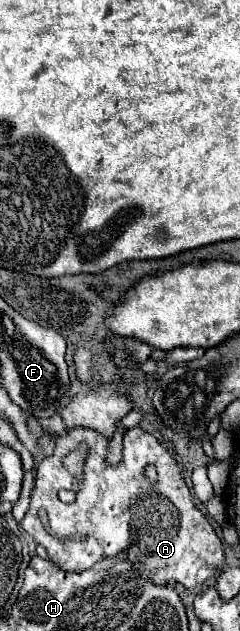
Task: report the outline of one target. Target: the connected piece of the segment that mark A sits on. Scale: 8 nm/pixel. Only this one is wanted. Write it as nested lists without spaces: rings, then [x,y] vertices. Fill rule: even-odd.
[[[132,427],[124,433],[124,457],[122,461],[112,467],[106,463],[106,445],[108,439],[100,437],[100,433],[92,429],[66,429],[58,439],[54,453],[50,457],[44,457],[36,467],[36,485],[32,489],[30,509],[22,519],[22,529],[34,537],[36,543],[42,543],[48,551],[48,557],[60,565],[64,571],[84,571],[92,567],[100,557],[116,555],[122,549],[128,549],[128,559],[136,569],[152,579],[158,585],[176,585],[182,583],[186,589],[200,591],[204,585],[212,585],[214,579],[224,569],[224,549],[220,539],[216,537],[212,525],[208,523],[206,515],[192,503],[190,489],[186,487],[180,469],[174,461],[174,457],[156,441],[154,435],[142,431],[140,427]],[[86,441],[90,445],[90,455],[84,463],[84,481],[80,483],[72,473],[68,473],[62,465],[62,457],[70,451],[78,449],[78,445]],[[148,463],[154,463],[158,467],[158,483],[152,485],[144,477],[144,467]],[[62,489],[74,491],[74,501],[64,503],[60,501],[58,493]],[[74,533],[86,533],[86,539],[70,539],[62,541],[64,537],[74,537]]]

